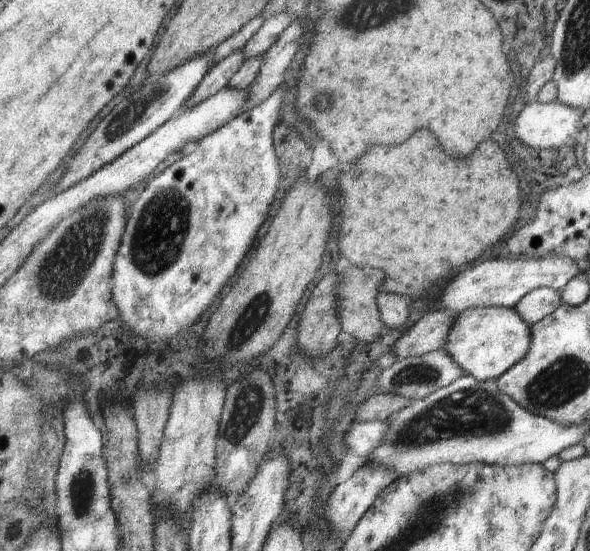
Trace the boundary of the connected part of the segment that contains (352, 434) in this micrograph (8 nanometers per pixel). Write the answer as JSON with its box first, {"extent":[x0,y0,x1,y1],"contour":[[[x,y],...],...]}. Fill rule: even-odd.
{"extent":[344,421,390,456],"contour":[[[374,421],[352,423],[344,435],[344,444],[348,453],[367,456],[384,442],[390,422]]]}

